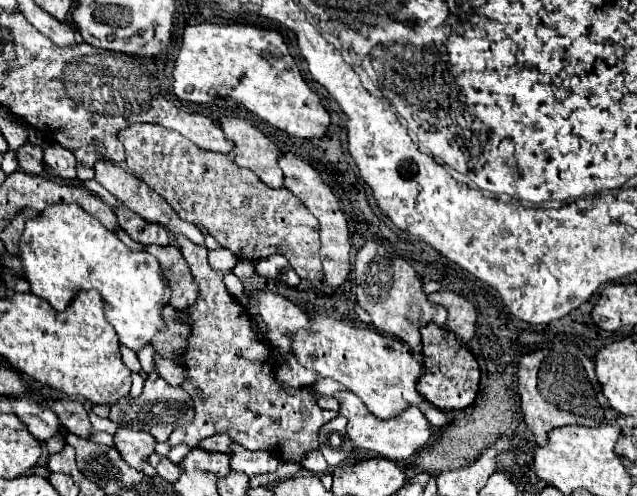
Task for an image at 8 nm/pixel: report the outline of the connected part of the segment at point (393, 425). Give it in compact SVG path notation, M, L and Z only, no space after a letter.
M344 390L344 392L336 392L336 400L340 402L340 414L344 418L348 418L348 436L350 440L364 450L376 452L388 460L406 460L410 458L414 452L422 450L430 438L432 438L432 428L428 424L428 420L424 418L424 414L416 408L416 406L408 406L402 414L396 414L392 418L376 418L374 414L368 412L368 408L356 398L356 394Z

